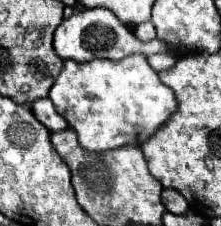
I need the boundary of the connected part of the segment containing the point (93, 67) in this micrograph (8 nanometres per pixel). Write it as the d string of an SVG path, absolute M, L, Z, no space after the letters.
M137 53L119 61L93 59L89 63L77 63L67 59L49 91L49 99L53 101L57 113L67 119L69 127L75 129L81 147L87 151L109 151L123 145L143 145L177 111L177 99L173 91L161 83L157 71L153 71L153 67L147 63L147 57Z

